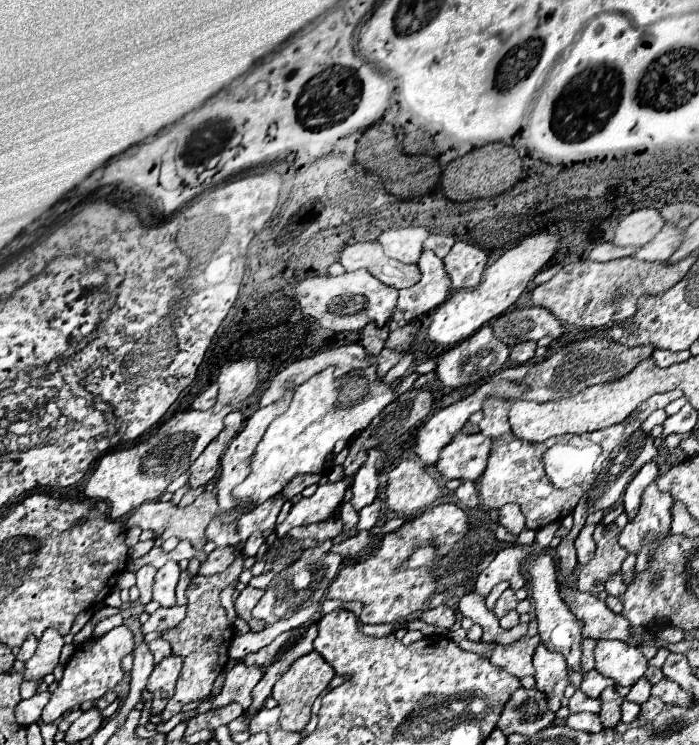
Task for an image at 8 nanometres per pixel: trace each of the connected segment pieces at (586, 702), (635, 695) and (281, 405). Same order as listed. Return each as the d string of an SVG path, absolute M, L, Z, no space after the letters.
M577 690L569 700L571 714L575 714L575 712L595 712L595 714L599 714L599 708L601 708L601 700L599 698L589 698L581 690Z
M641 678L631 686L631 692L627 694L627 700L635 702L635 704L643 704L643 702L647 702L649 694L651 694L651 684L645 678Z
M287 390L287 394L285 394L281 400L273 402L273 404L269 404L269 406L265 406L265 408L259 408L259 410L247 420L245 428L233 438L233 442L229 444L229 448L225 450L225 454L223 454L223 458L221 458L221 476L219 476L219 480L217 480L217 500L219 500L219 510L231 510L233 504L237 504L237 498L233 498L231 490L233 490L237 484L241 484L241 482L249 476L249 462L251 462L251 456L253 456L257 444L261 442L261 438L263 438L267 426L269 426L279 414L283 414L283 412L289 408L291 394L293 394L293 390Z

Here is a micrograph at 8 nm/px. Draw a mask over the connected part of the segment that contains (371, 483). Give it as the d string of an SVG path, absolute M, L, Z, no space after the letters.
M367 450L367 462L359 468L359 472L353 478L353 498L351 504L359 512L363 506L371 504L379 490L379 470L377 470L377 458L381 458L379 450Z

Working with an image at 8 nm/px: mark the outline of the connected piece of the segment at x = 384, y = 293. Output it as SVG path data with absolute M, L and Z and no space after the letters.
M367 270L345 272L341 276L307 276L295 286L295 294L301 312L333 332L361 330L367 322L385 326L397 304L397 290L381 284Z

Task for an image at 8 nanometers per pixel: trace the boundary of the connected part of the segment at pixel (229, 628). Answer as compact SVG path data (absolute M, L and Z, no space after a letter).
M237 558L229 566L229 570L225 570L221 574L215 574L215 576L195 576L191 580L189 588L187 588L189 604L187 604L185 620L179 626L163 632L163 638L171 644L172 653L179 654L183 658L183 670L181 670L181 676L177 680L175 694L167 702L167 708L161 714L163 722L167 722L177 712L181 712L187 702L195 702L195 700L205 698L211 692L215 678L227 666L227 662L229 662L227 648L229 648L229 644L231 644L231 640L235 636L235 630L233 630L233 624L227 618L225 608L219 604L219 592L227 584L237 580L241 570L243 570L243 558Z

